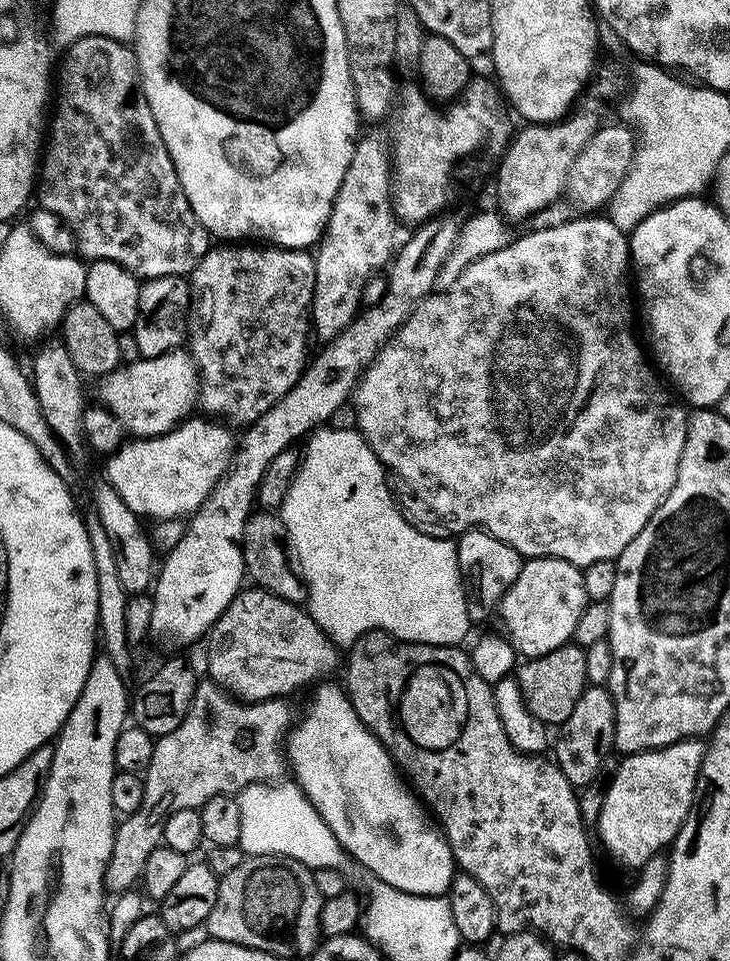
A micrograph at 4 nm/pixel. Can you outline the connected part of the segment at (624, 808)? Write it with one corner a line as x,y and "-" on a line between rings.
693,738
621,759
624,761
604,788
602,814
595,823
605,850
618,863
638,870
671,845
694,803
705,747
703,739

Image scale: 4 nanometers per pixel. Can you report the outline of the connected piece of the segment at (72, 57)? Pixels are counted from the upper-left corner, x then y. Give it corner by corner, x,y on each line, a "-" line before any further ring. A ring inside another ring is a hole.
87,36
78,42
67,45
65,52
68,53
65,54
64,61
61,64
59,61
58,75
54,80
54,103
50,108
50,123
46,128
46,147
43,149
42,163
38,168
39,207
50,210
50,214
58,214
66,222
66,226
70,226
70,230
76,239
76,252
85,261
109,260
110,262
118,262
118,266
130,270
141,281
162,278
163,276
187,277
208,252
210,233
202,226
202,222
198,222
198,218
182,190
178,170
174,170
174,162
166,150
166,142
162,142
158,122
154,122
154,114
150,110
150,106
144,97
144,90
140,86
140,67
136,61
135,51
122,40
106,38
105,36

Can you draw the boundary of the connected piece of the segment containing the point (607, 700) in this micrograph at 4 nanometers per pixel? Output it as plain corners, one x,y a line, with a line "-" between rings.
589,686
585,688
582,698
578,698
578,706
564,724
559,725
560,737
555,737
554,763
566,774
572,787
579,790
588,787
597,779
600,767
604,764
604,755
613,751
614,745
614,702
607,687

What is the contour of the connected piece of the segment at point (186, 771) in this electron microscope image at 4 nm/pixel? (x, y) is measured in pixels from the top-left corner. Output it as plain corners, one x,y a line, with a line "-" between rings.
211,682
197,683
194,698
188,712
182,718
178,730
159,737
154,746
154,758
142,775
144,778
144,797
142,806
134,814
123,817
116,825
116,837
112,853
106,866
104,887
109,893
119,894
129,891
132,884
141,879
146,866
146,858
161,847
164,839
164,823
174,810
199,810
210,798
225,794
238,794
246,786
276,782
286,772
286,730
294,724
294,715
283,699
241,702
224,689

